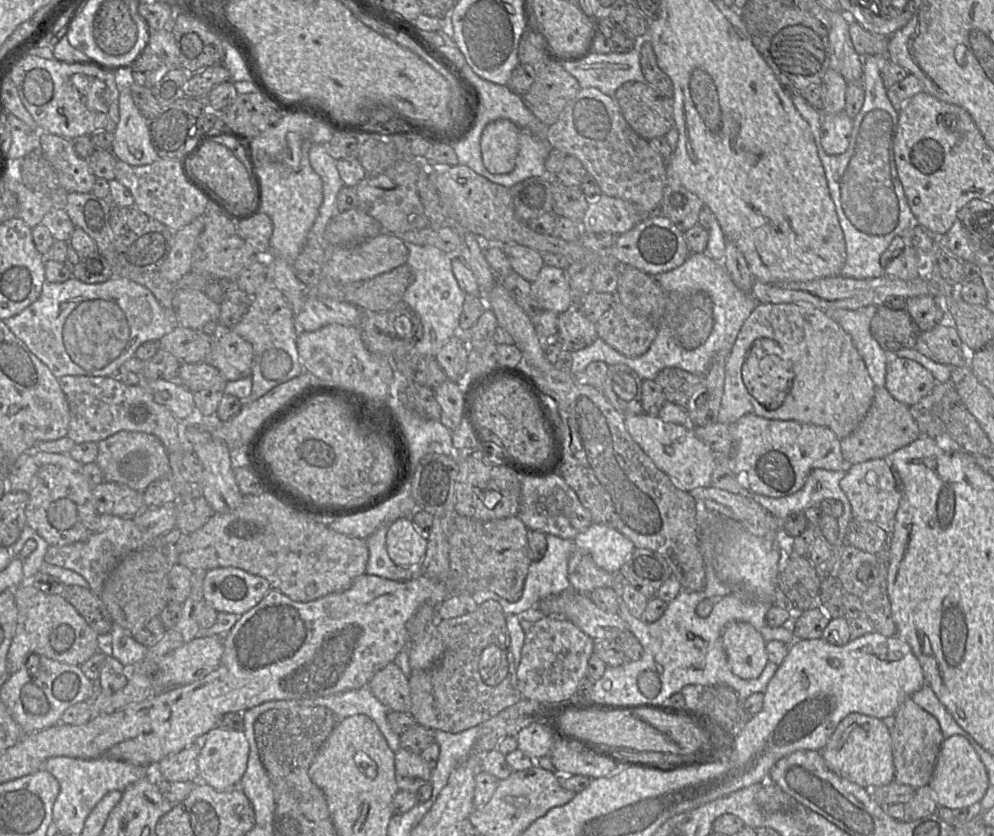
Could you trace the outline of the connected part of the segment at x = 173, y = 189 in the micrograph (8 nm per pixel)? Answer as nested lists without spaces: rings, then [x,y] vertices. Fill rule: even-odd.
[[[159,158],[143,166],[132,166],[117,160],[115,179],[130,191],[134,206],[138,210],[164,224],[173,232],[202,216],[207,207],[208,202],[203,194],[184,177],[180,158],[178,160]]]

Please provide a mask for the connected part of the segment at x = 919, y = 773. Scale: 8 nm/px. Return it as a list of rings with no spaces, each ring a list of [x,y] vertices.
[[[911,697],[906,698],[893,715],[895,724],[890,735],[894,780],[915,789],[920,788],[929,783],[944,740],[939,723],[933,715],[915,704]]]

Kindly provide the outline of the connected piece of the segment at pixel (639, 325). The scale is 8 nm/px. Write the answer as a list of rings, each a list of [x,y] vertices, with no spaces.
[[[617,299],[595,325],[598,337],[627,357],[647,352],[657,335],[652,320],[636,315]]]

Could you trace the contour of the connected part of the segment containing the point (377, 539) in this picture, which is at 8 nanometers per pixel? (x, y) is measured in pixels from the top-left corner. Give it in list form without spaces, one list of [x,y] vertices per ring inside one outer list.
[[[389,525],[380,526],[366,539],[369,550],[366,573],[393,580],[396,565],[389,557],[385,544],[388,527]]]

